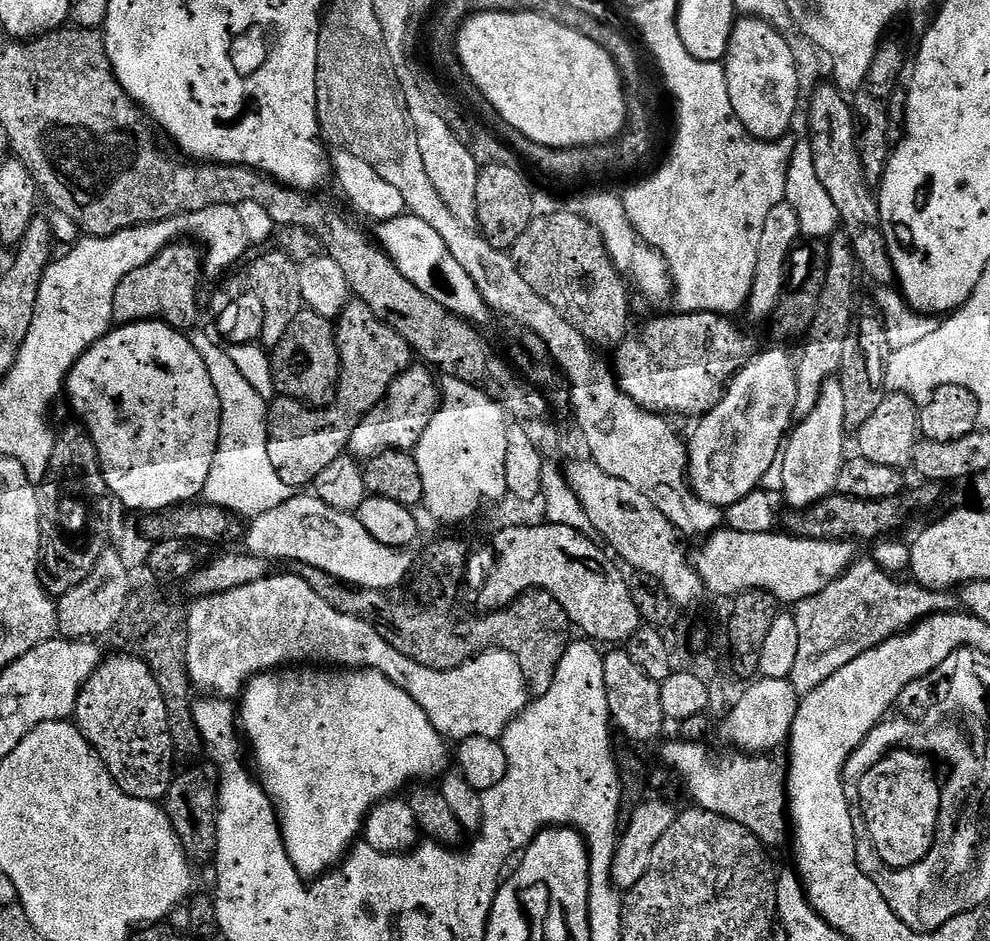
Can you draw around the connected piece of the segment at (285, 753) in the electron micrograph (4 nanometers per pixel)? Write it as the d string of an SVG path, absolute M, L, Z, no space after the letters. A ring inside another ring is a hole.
M304 666L299 670L273 670L271 672L261 672L260 675L252 677L252 679L248 681L242 693L242 701L243 700L244 705L239 705L238 716L242 721L243 731L246 733L246 736L246 731L248 731L248 736L250 739L252 739L252 748L254 751L256 751L256 764L258 767L260 767L260 776L258 772L259 783L262 785L264 791L267 792L269 796L271 796L272 803L278 813L278 823L284 838L284 849L288 851L288 857L291 858L292 864L296 868L296 871L305 878L319 878L323 876L325 872L335 869L337 865L339 865L341 861L347 857L348 853L352 851L354 845L357 843L358 837L361 835L364 826L364 821L367 820L368 814L372 811L372 808L375 806L375 804L379 804L381 800L387 800L389 798L395 797L397 793L399 793L396 791L398 791L399 788L403 786L403 784L410 783L411 780L418 780L414 782L432 782L428 780L434 779L435 776L440 778L445 775L446 769L444 769L444 767L446 767L448 764L447 746L449 747L449 745L446 743L445 737L441 736L439 730L437 730L432 725L430 718L422 710L422 706L418 706L418 702L414 702L414 698L410 698L410 694L406 694L406 692L399 688L397 684L387 680L386 677L380 672L369 672L367 670L321 670L316 666Z

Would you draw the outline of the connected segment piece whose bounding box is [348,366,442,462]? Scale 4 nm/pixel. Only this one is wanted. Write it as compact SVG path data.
M427 367L407 368L390 386L382 402L378 402L374 410L370 410L361 418L360 425L354 430L348 443L351 455L357 461L367 462L383 452L415 449L428 421L440 407L441 399L442 393L438 387L437 377Z

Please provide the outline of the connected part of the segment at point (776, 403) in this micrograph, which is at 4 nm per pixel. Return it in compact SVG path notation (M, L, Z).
M772 348L769 352L753 355L751 361L744 365L732 377L722 399L699 417L696 433L692 440L687 441L688 446L688 474L692 491L698 499L706 504L727 510L732 504L757 491L764 480L764 475L777 463L782 449L786 444L786 437L792 432L794 426L795 399L798 390L795 386L794 366L787 351Z

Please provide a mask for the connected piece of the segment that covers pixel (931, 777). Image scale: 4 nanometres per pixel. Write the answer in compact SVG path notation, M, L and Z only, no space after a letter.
M892 750L881 756L872 765L873 768L860 780L860 812L864 815L864 824L868 827L868 836L876 847L876 856L889 869L910 868L923 864L930 854L931 848L938 843L936 827L940 824L940 796L942 784L936 780L936 772L932 764L919 751L900 752Z

